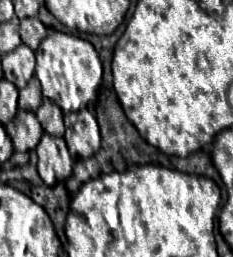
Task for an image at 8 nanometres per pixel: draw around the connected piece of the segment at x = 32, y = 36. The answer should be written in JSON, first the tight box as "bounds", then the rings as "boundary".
{"bounds":[20,18,46,50],"boundary":[[[24,18],[20,20],[20,36],[28,48],[36,50],[46,36],[46,26],[38,18]]]}

